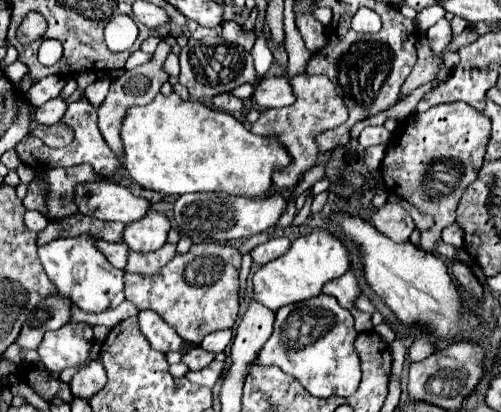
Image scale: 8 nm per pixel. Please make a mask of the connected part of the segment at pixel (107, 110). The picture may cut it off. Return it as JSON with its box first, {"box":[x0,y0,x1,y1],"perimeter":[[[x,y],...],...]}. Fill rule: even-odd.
{"box":[97,42,171,162],"perimeter":[[[161,42],[153,54],[153,60],[147,62],[147,64],[141,64],[133,70],[125,70],[123,76],[115,78],[111,82],[111,88],[109,88],[109,94],[107,98],[103,100],[103,104],[97,108],[99,112],[99,130],[107,142],[107,146],[115,152],[115,156],[119,158],[121,162],[121,156],[125,156],[125,150],[121,148],[121,124],[123,124],[123,118],[125,118],[125,112],[131,108],[131,106],[147,106],[161,90],[161,86],[167,82],[167,74],[163,72],[163,62],[165,58],[169,56],[171,52],[171,46],[167,42]]]}

